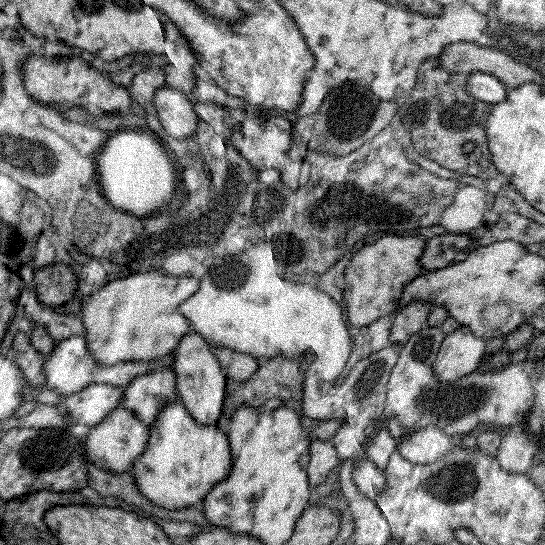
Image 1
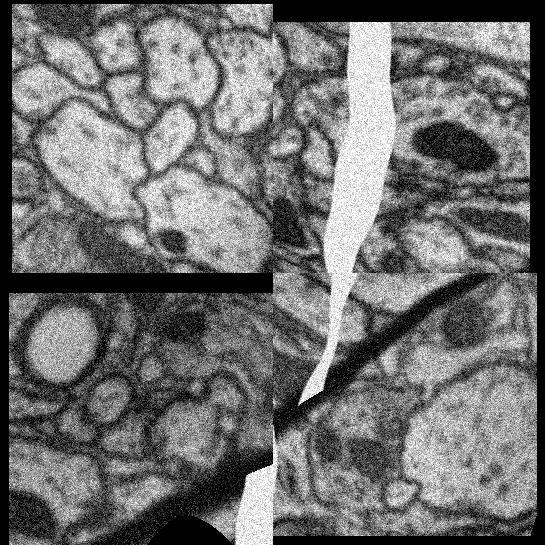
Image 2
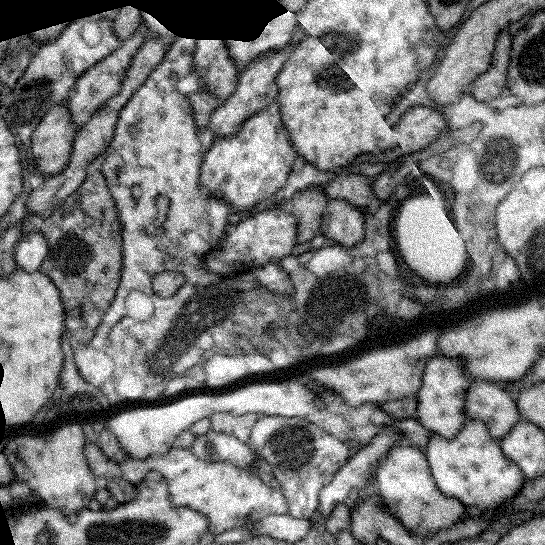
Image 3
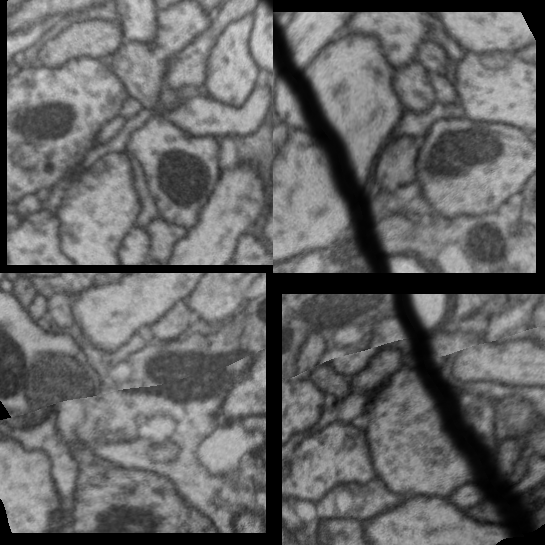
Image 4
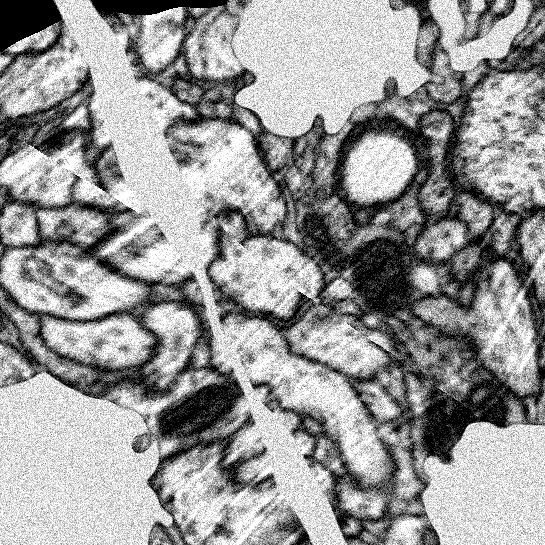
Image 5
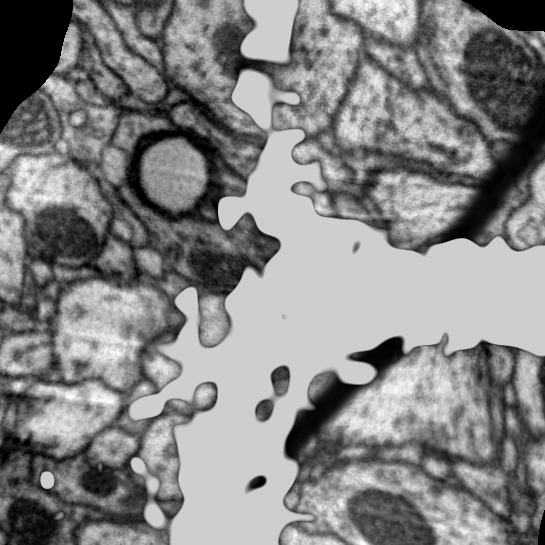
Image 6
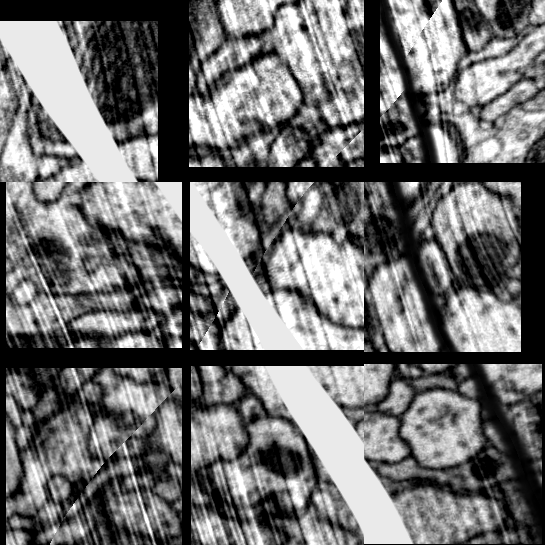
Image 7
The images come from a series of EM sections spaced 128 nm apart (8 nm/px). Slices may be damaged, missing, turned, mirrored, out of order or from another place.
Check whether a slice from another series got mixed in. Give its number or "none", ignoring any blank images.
none

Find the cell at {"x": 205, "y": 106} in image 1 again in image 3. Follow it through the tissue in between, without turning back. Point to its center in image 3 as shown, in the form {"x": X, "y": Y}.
{"x": 309, "y": 206}

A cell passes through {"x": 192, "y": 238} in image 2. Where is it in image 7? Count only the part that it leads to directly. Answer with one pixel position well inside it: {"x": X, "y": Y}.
{"x": 408, "y": 306}

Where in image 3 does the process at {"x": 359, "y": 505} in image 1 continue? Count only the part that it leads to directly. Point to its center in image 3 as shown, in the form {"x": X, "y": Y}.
{"x": 283, "y": 527}

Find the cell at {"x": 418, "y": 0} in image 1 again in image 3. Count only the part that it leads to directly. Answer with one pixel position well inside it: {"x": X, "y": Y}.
{"x": 52, "y": 142}

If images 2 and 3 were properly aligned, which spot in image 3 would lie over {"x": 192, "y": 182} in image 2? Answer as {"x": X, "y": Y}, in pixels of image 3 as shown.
{"x": 385, "y": 385}

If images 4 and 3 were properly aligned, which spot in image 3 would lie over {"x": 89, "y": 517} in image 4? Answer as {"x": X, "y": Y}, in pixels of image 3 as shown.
{"x": 48, "y": 284}

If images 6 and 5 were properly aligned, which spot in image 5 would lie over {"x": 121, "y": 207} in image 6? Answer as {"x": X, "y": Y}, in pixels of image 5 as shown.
{"x": 319, "y": 139}

